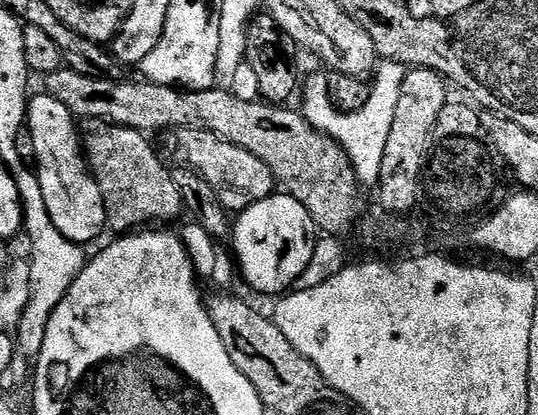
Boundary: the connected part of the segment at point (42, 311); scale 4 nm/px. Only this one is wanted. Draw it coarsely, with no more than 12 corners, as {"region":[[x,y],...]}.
{"region":[[42,206],[25,207],[30,298],[16,335],[32,358],[88,263]]}

